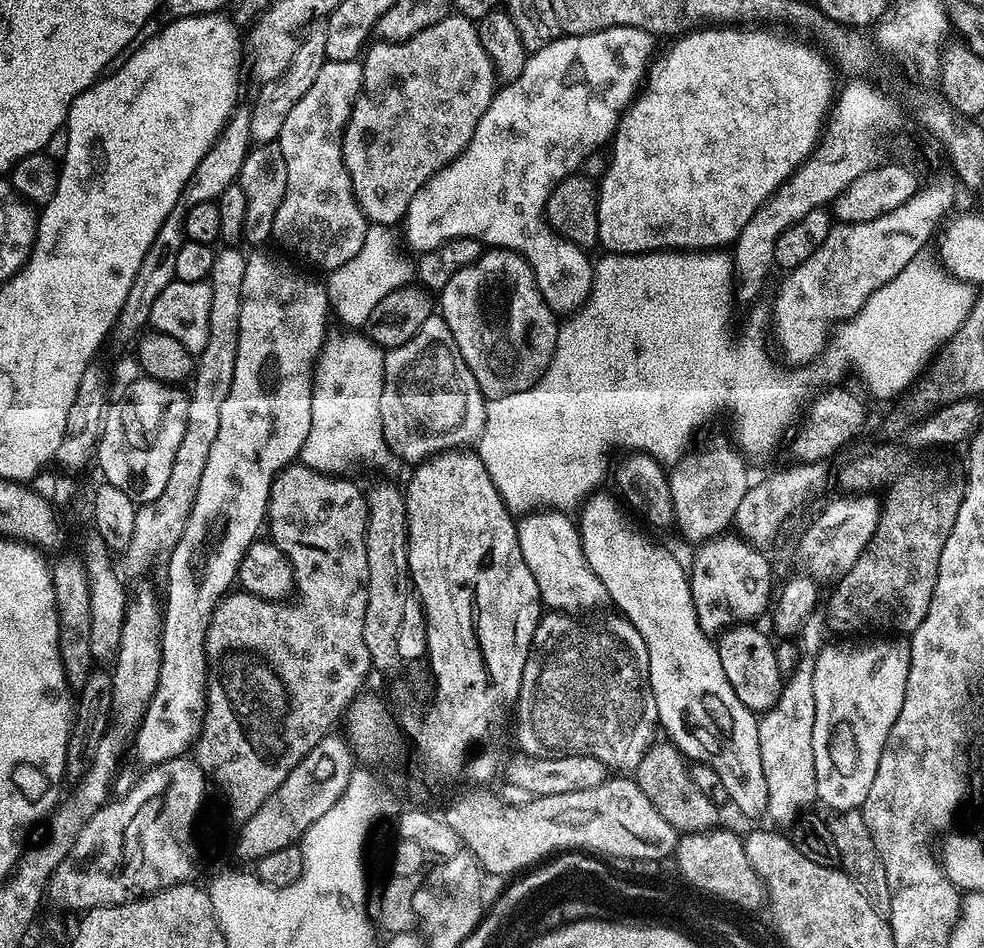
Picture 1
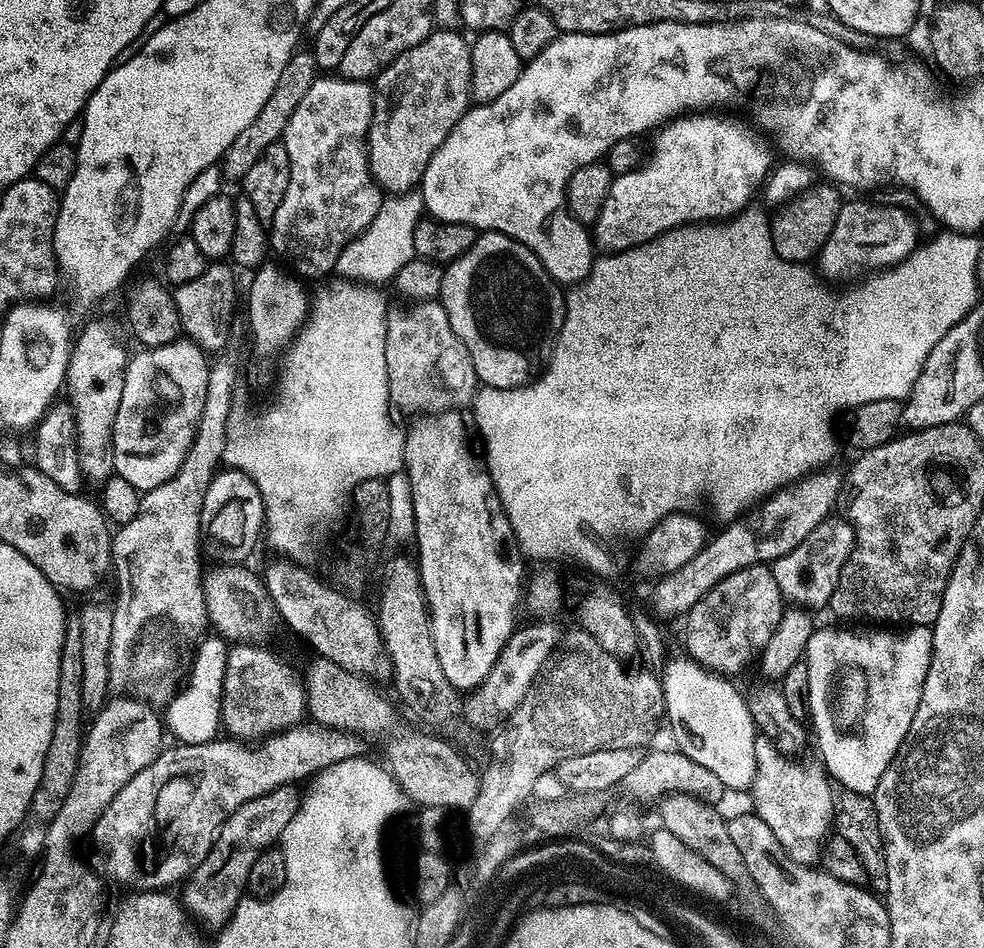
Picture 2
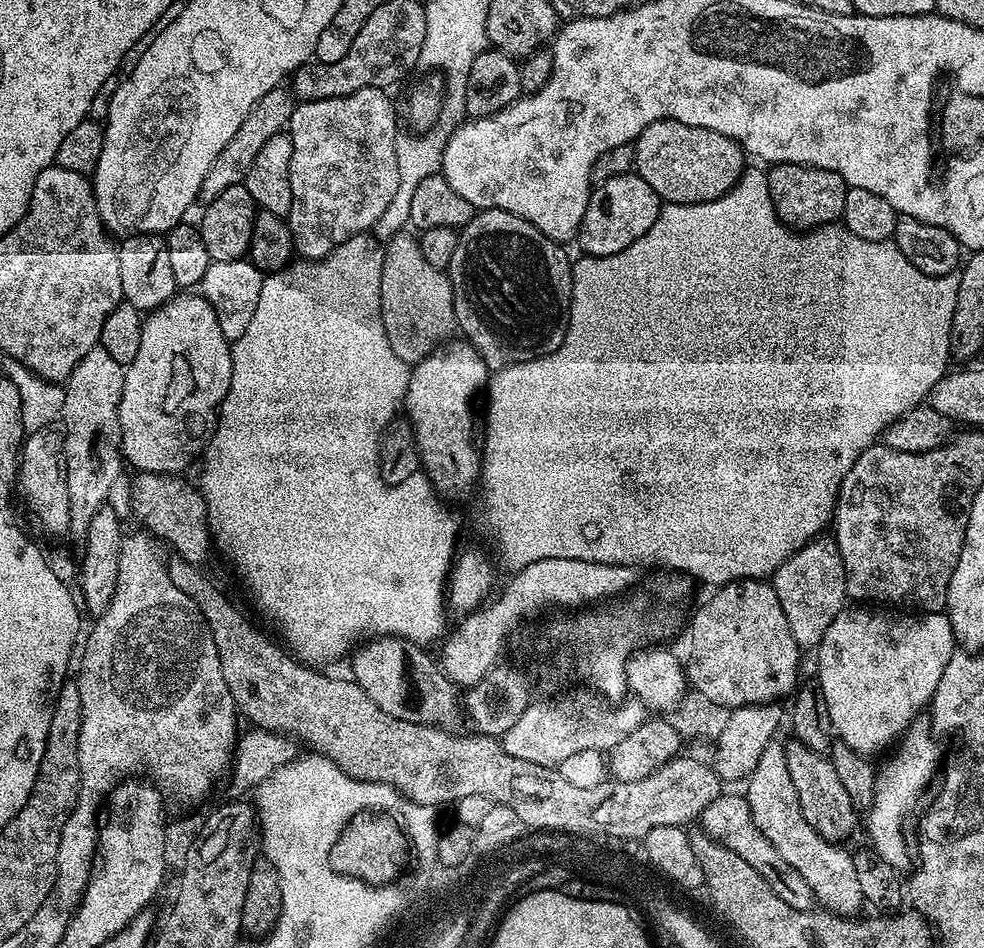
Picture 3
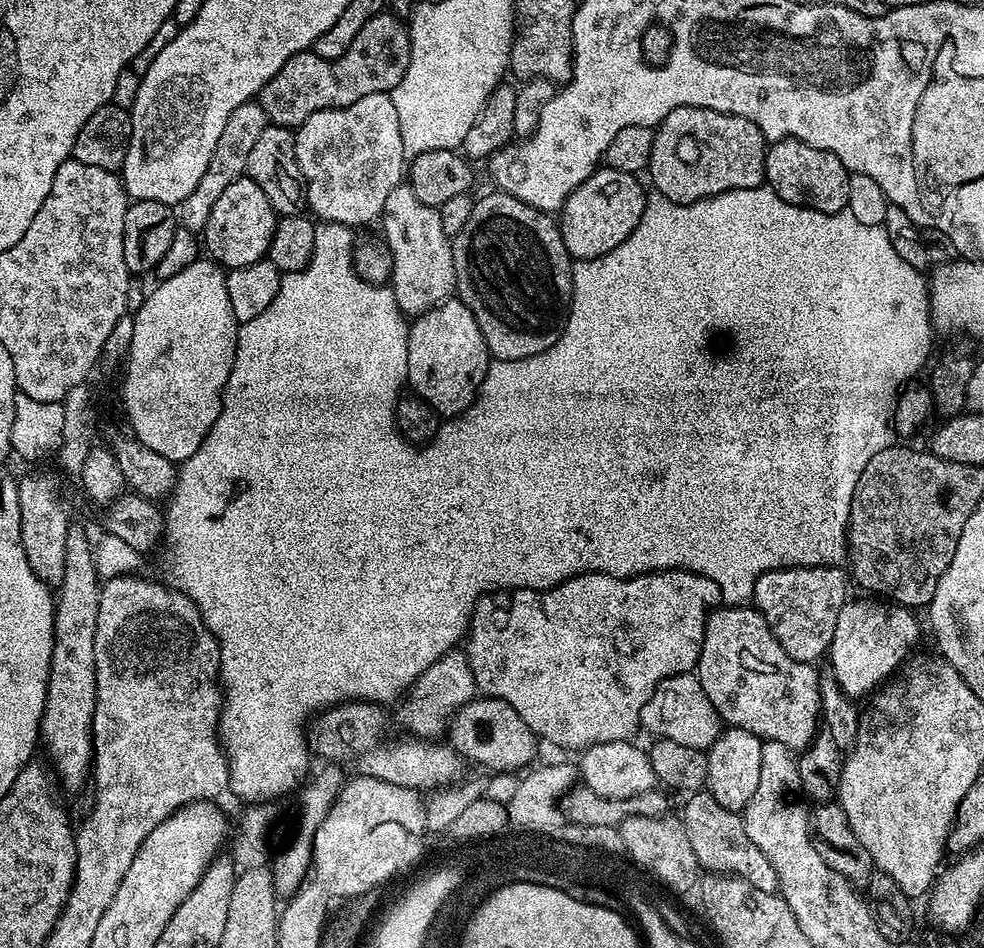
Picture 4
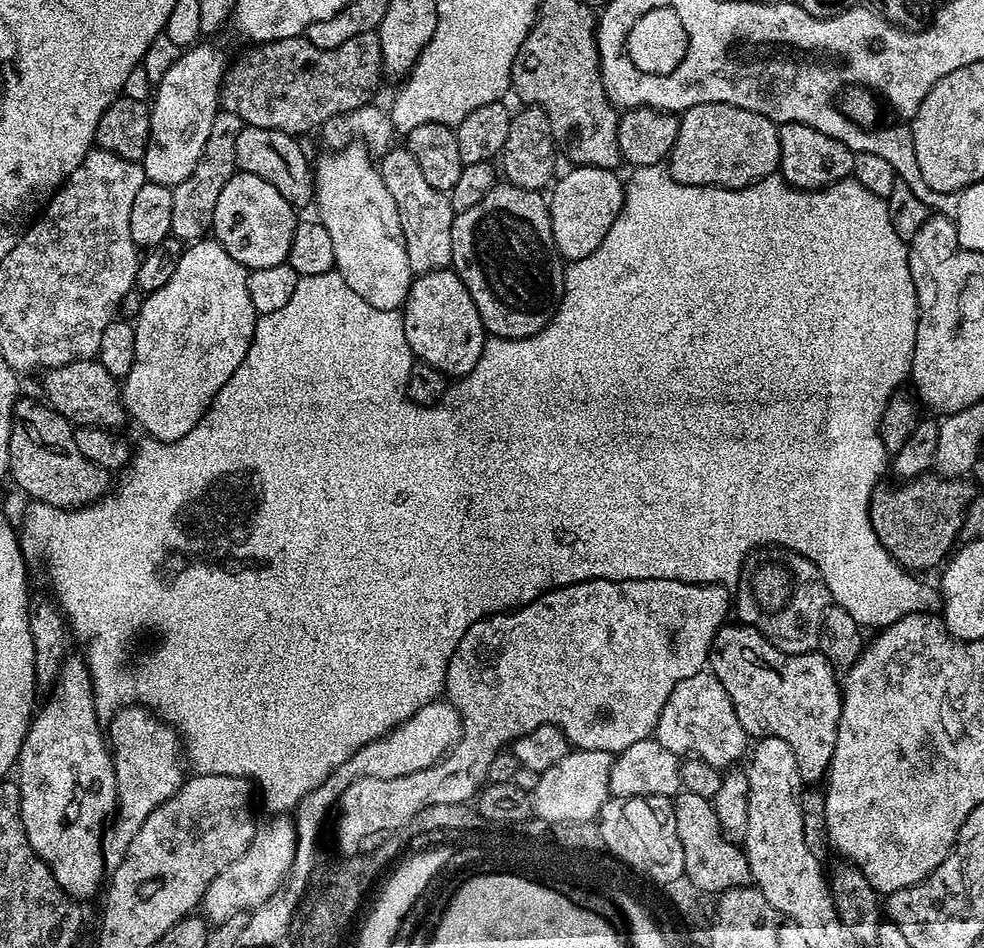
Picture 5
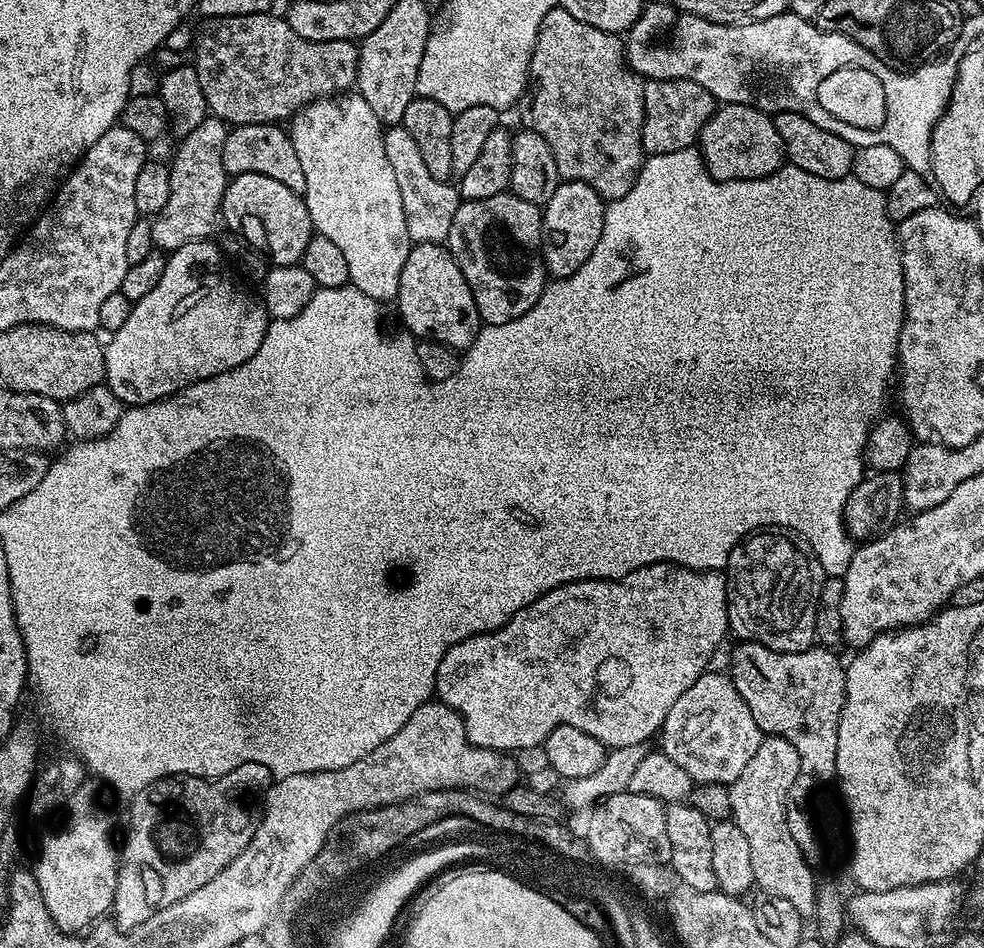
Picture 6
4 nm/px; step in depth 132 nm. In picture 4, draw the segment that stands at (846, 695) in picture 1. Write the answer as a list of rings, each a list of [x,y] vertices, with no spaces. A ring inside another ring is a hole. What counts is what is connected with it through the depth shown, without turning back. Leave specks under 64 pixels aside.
[[[850,598],[842,606],[842,614],[838,614],[838,622],[834,625],[834,638],[826,653],[827,663],[834,670],[834,678],[843,692],[853,698],[867,697],[885,683],[913,655],[916,643],[920,640],[920,624],[916,621],[917,613],[902,604],[885,602],[880,598]]]

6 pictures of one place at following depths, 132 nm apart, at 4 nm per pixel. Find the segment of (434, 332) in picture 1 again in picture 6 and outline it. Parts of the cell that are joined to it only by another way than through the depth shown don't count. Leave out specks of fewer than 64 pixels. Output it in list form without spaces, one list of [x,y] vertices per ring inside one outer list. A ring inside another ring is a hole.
[[[403,126],[389,127],[384,132],[384,140],[387,160],[394,170],[402,196],[402,209],[411,243],[444,244],[450,234],[450,222],[454,222],[454,214],[462,202],[459,191],[449,181],[439,180],[434,178],[434,174],[430,174],[410,130]]]

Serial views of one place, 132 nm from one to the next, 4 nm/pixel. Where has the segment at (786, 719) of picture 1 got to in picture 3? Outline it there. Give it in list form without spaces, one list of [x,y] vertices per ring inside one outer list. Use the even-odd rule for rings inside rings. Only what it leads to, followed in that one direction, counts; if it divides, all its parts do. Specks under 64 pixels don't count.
[[[773,742],[766,746],[766,750],[762,750],[762,756],[758,758],[758,766],[754,766],[752,775],[747,777],[747,784],[746,799],[750,806],[750,814],[754,814],[754,826],[758,826],[758,830],[762,830],[766,838],[770,838],[774,850],[778,850],[778,854],[782,854],[782,858],[786,858],[786,862],[790,862],[790,866],[794,866],[794,870],[798,870],[798,874],[806,878],[806,886],[810,886],[813,901],[834,916],[855,917],[859,913],[856,911],[862,906],[865,907],[866,901],[862,894],[862,886],[858,883],[858,874],[854,871],[853,853],[847,851],[847,847],[823,840],[810,826],[810,822],[802,818],[802,810],[798,806],[798,794],[794,794],[794,782],[790,782],[790,770],[786,770],[783,743]]]

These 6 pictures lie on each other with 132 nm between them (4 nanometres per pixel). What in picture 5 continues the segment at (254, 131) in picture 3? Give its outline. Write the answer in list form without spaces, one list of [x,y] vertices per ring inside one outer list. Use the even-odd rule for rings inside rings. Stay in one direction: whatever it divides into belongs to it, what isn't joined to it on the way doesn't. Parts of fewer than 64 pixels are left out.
[[[217,111],[214,126],[210,126],[210,138],[206,138],[206,146],[202,146],[202,158],[198,158],[198,166],[194,166],[194,174],[186,178],[186,182],[172,188],[174,194],[174,211],[170,226],[172,235],[185,242],[203,240],[212,231],[214,222],[214,205],[218,203],[218,194],[222,194],[222,186],[230,182],[238,169],[236,167],[236,143],[238,134],[246,125],[240,121],[238,114]]]

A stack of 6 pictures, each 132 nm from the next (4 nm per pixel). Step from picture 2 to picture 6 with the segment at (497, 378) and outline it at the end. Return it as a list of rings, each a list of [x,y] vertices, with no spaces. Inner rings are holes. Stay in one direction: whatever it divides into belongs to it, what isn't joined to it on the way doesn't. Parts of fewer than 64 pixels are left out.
[[[511,191],[494,194],[494,198],[466,200],[461,202],[454,214],[454,222],[450,222],[450,234],[446,247],[458,262],[470,290],[474,294],[474,302],[478,306],[478,314],[484,324],[501,324],[510,322],[544,293],[544,285],[550,277],[540,255],[540,239],[542,238],[542,212],[539,207],[522,198],[513,196]]]

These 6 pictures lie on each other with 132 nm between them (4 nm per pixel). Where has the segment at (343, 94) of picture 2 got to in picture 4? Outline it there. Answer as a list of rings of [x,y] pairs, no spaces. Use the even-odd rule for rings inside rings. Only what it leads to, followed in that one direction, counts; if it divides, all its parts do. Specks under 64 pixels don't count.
[[[389,93],[366,94],[366,98],[358,98],[358,102],[345,108],[318,110],[318,114],[310,114],[310,118],[295,129],[294,135],[298,170],[302,170],[304,179],[304,198],[317,221],[357,226],[381,219],[386,194],[406,176],[406,153],[402,146],[402,130],[398,130],[398,110],[394,110]]]

